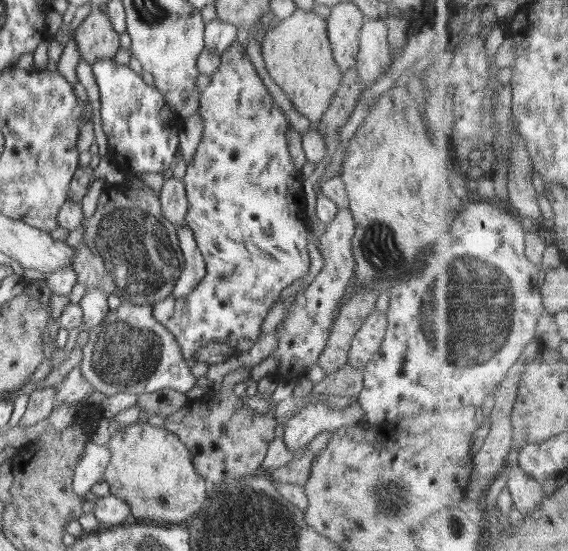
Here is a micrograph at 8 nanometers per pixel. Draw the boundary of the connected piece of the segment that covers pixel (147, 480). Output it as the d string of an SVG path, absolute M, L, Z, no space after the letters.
M138 421L118 429L108 440L107 446L112 456L104 469L102 479L108 483L110 494L130 505L130 512L138 522L176 525L201 510L208 500L211 486L194 468L190 450L164 426L157 427Z

